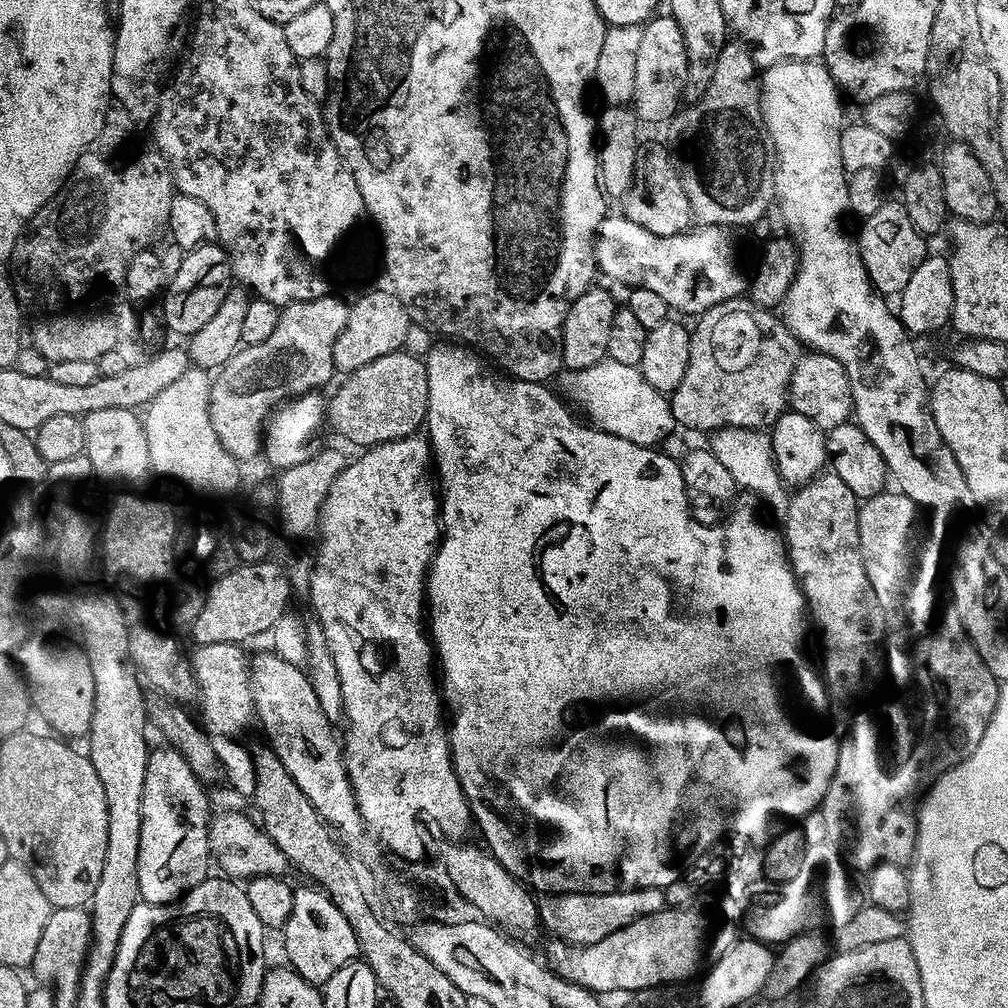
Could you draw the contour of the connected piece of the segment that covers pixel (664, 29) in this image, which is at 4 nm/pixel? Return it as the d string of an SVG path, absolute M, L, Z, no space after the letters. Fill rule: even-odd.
M656 14L642 27L642 43L638 46L638 63L634 70L634 111L641 121L648 124L664 124L681 111L686 82L686 42L682 42L682 30L671 14Z

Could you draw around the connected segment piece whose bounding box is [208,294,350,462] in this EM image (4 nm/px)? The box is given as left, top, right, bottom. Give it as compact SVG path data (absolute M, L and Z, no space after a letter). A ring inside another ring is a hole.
M335 294L319 296L313 300L295 300L281 311L278 327L266 337L266 342L258 342L258 346L243 345L212 376L208 403L210 426L220 445L237 462L252 460L261 455L264 425L277 406L285 400L323 389L323 384L334 376L334 342L338 342L338 334L342 334L342 326L346 326L349 307L347 299L339 300Z

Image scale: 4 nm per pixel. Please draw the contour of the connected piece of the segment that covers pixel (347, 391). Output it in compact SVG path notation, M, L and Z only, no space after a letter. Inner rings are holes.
M403 350L382 354L374 362L366 362L358 370L347 373L336 388L336 393L326 400L326 424L344 440L361 444L367 450L373 444L385 444L415 436L428 418L430 386L426 366L419 356Z

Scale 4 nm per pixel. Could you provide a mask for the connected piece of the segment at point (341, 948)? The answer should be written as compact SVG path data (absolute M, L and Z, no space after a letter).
M297 887L294 891L294 906L290 910L290 918L284 923L282 935L284 935L284 952L288 955L287 963L302 974L311 984L322 986L342 966L349 964L351 960L360 956L358 938L354 936L354 930L350 928L350 922L342 918L342 910L334 906L334 902L319 887Z

